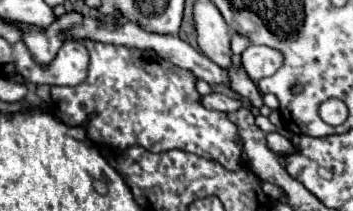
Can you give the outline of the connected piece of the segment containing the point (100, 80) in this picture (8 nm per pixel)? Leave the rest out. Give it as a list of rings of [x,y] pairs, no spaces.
[[[85,40],[83,44],[91,54],[87,80],[75,88],[51,88],[55,110],[67,126],[85,126],[87,136],[95,144],[113,144],[121,150],[143,146],[151,152],[179,148],[217,160],[227,170],[241,168],[237,128],[223,112],[207,110],[199,104],[193,72],[177,66],[159,66],[161,60],[145,60],[135,48],[93,40]]]

